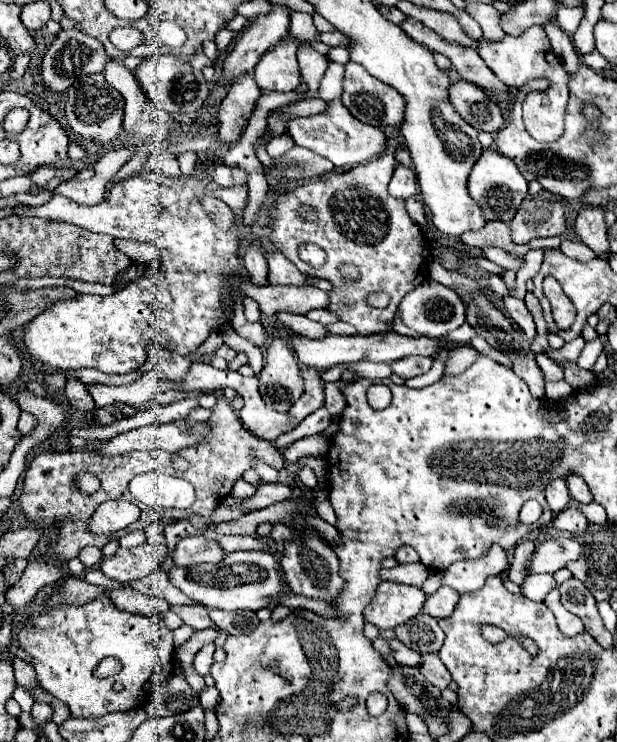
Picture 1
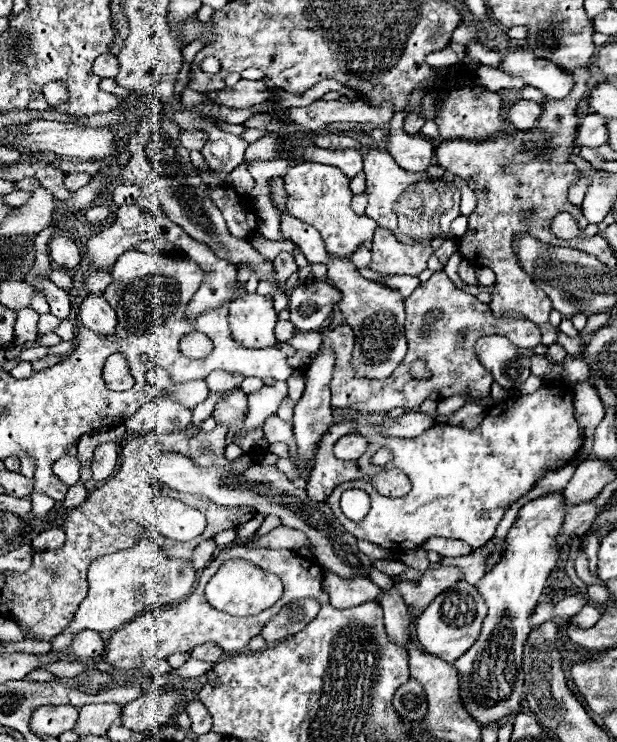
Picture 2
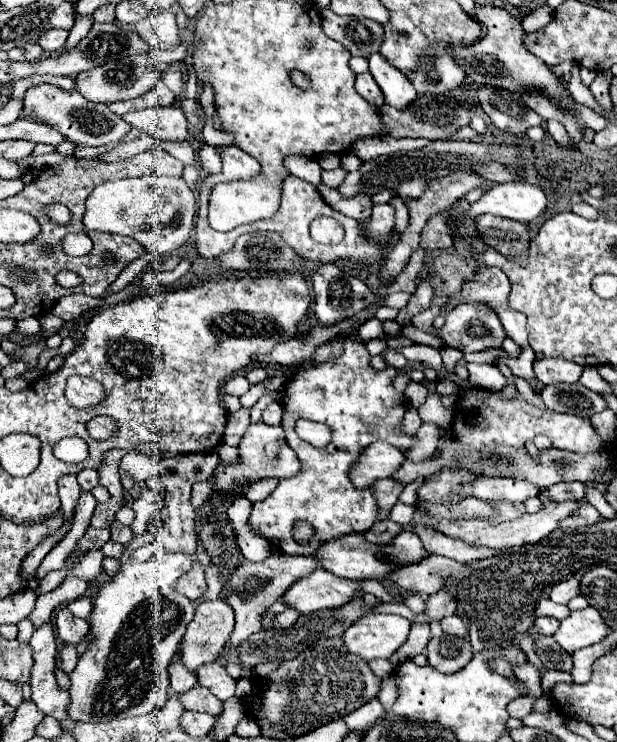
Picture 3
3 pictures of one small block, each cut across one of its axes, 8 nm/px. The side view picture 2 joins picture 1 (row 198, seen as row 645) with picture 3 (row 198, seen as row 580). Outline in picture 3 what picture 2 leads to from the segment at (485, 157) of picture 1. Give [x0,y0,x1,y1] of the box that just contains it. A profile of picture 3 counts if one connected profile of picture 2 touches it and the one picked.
[472,182,546,222]

